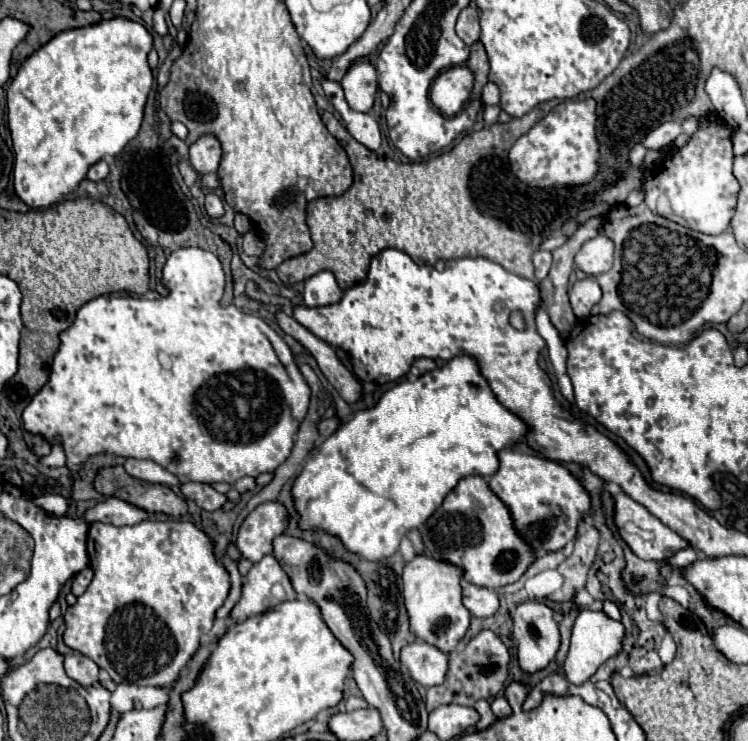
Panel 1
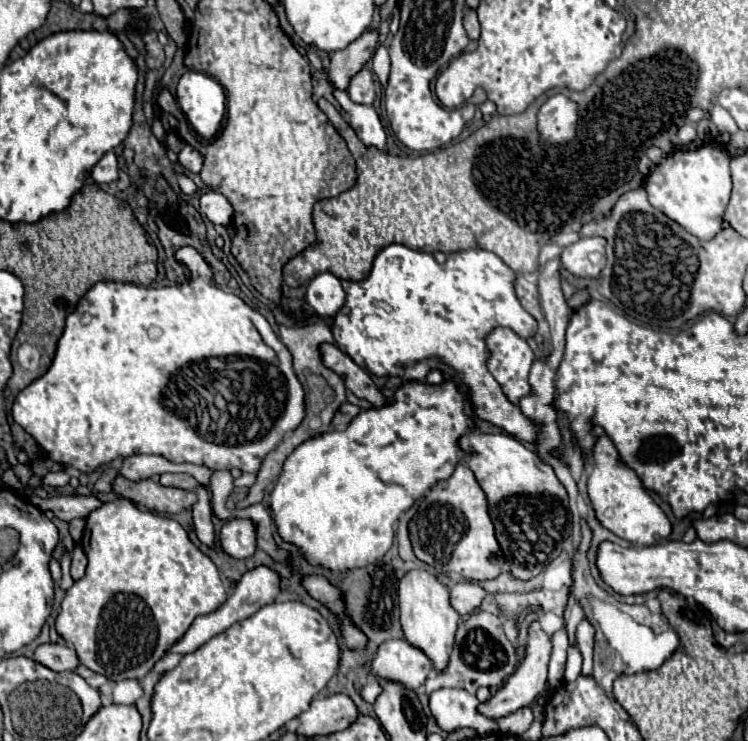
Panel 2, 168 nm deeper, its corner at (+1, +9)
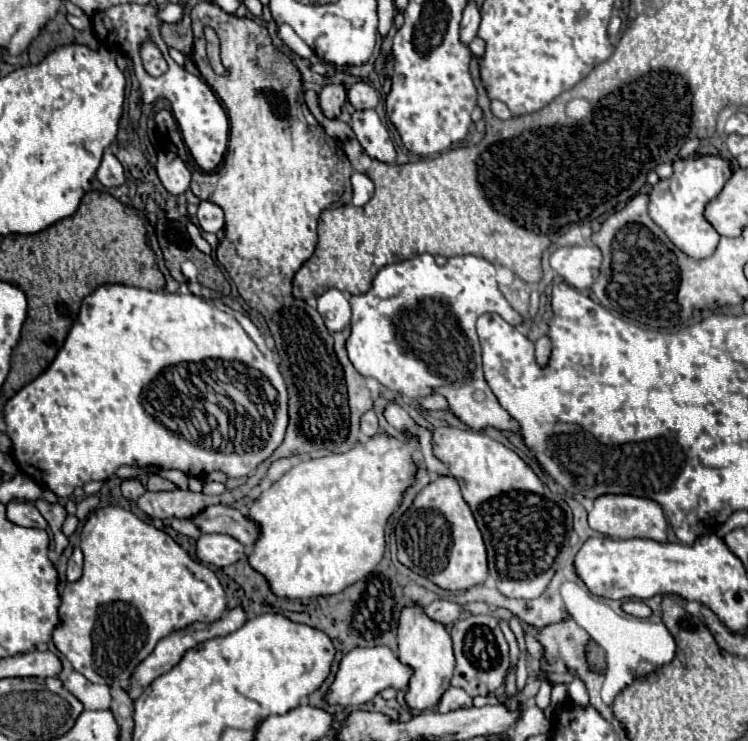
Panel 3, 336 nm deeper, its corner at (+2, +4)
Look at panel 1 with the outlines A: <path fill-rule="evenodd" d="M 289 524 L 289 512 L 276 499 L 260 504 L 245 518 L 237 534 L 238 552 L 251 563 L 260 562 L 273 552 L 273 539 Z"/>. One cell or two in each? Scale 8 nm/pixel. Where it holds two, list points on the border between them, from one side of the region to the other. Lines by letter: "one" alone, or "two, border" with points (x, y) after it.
A: one

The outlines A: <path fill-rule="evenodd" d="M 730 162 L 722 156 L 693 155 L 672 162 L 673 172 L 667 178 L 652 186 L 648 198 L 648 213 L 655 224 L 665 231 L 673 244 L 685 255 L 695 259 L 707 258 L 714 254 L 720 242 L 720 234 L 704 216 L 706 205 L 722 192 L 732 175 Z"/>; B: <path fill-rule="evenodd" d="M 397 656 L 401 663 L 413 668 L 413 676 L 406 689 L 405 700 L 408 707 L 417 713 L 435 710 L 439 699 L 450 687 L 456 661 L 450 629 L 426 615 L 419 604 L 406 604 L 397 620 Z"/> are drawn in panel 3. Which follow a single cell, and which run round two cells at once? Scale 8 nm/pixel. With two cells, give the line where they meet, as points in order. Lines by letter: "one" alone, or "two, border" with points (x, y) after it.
A: one
B: one

